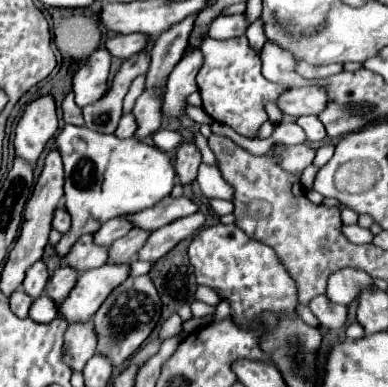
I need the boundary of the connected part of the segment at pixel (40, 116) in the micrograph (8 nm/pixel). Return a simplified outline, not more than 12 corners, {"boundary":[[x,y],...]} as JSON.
{"boundary":[[42,95],[16,125],[16,155],[36,165],[56,129],[56,101]]}

